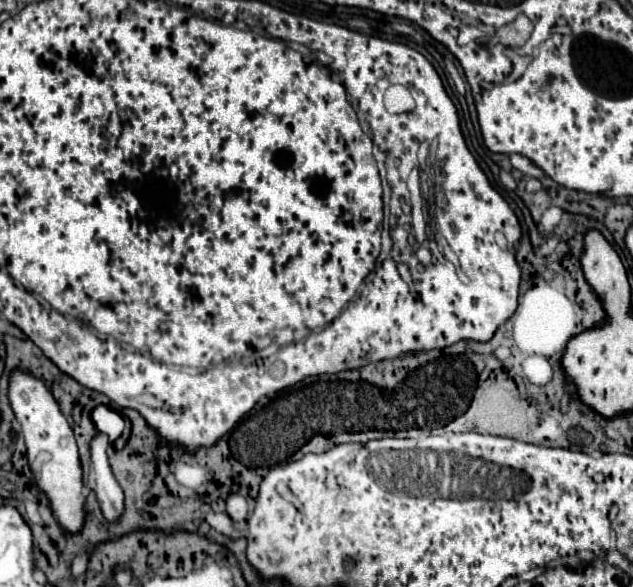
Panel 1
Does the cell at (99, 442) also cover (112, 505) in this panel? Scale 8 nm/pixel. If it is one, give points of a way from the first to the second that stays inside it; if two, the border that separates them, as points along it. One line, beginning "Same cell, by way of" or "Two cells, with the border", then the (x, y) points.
Same cell, by way of (101, 476)

